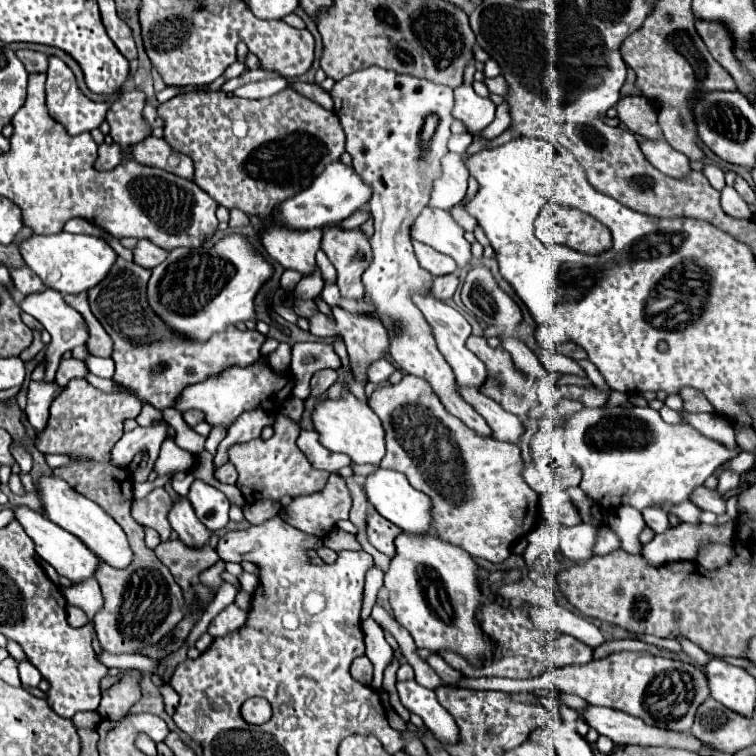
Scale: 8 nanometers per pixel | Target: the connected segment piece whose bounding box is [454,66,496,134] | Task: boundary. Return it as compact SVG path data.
M468 66L468 70L464 72L464 84L454 90L456 94L454 116L466 122L466 130L470 134L484 130L494 120L494 110L496 110L490 98L476 96L472 82L474 82L474 66Z

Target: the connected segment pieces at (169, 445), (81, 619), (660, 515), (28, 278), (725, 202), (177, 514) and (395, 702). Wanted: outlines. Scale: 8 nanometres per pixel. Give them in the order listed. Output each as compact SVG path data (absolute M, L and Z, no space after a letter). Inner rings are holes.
M168 436L162 446L160 446L160 454L154 462L152 472L156 476L174 476L178 472L188 472L194 466L194 454L182 450L174 436Z
M67 605L66 612L68 623L74 628L79 628L88 622L84 611L76 606Z
M646 508L646 510L642 512L642 516L644 516L646 524L648 524L656 534L666 532L666 530L670 528L668 514L666 514L664 510L660 510L660 508Z
M18 268L18 270L10 270L10 276L12 276L12 282L16 286L16 290L26 296L26 294L38 294L38 290L46 290L46 284L28 268Z
M726 186L722 190L722 208L726 210L726 214L736 216L736 218L752 218L754 214L750 212L748 204L738 196L738 192L730 186Z
M180 498L174 502L170 514L168 514L172 530L178 534L178 538L190 546L190 548L202 548L210 540L210 530L196 518L192 504L186 498Z
M394 658L392 664L386 668L386 672L384 672L384 690L389 694L392 708L395 709L404 722L409 722L411 712L401 704L396 690L396 670L398 670L398 666L400 666L398 660Z

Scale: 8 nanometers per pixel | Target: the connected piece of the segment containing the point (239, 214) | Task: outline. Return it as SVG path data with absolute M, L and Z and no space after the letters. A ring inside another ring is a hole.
M233 208L230 210L230 219L228 222L228 226L230 228L237 228L245 226L249 223L249 218L242 212L241 210L238 210L237 208Z

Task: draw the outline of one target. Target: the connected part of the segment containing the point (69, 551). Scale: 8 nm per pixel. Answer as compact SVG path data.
M16 506L12 508L16 520L24 526L26 534L34 540L36 544L36 552L40 558L44 558L60 576L66 576L72 582L84 582L88 578L94 578L94 570L98 568L100 560L94 552L90 552L88 546L84 546L84 542L80 542L76 536L72 536L70 532L62 530L60 526L56 526L52 520L48 520L44 514L38 514L26 506Z

